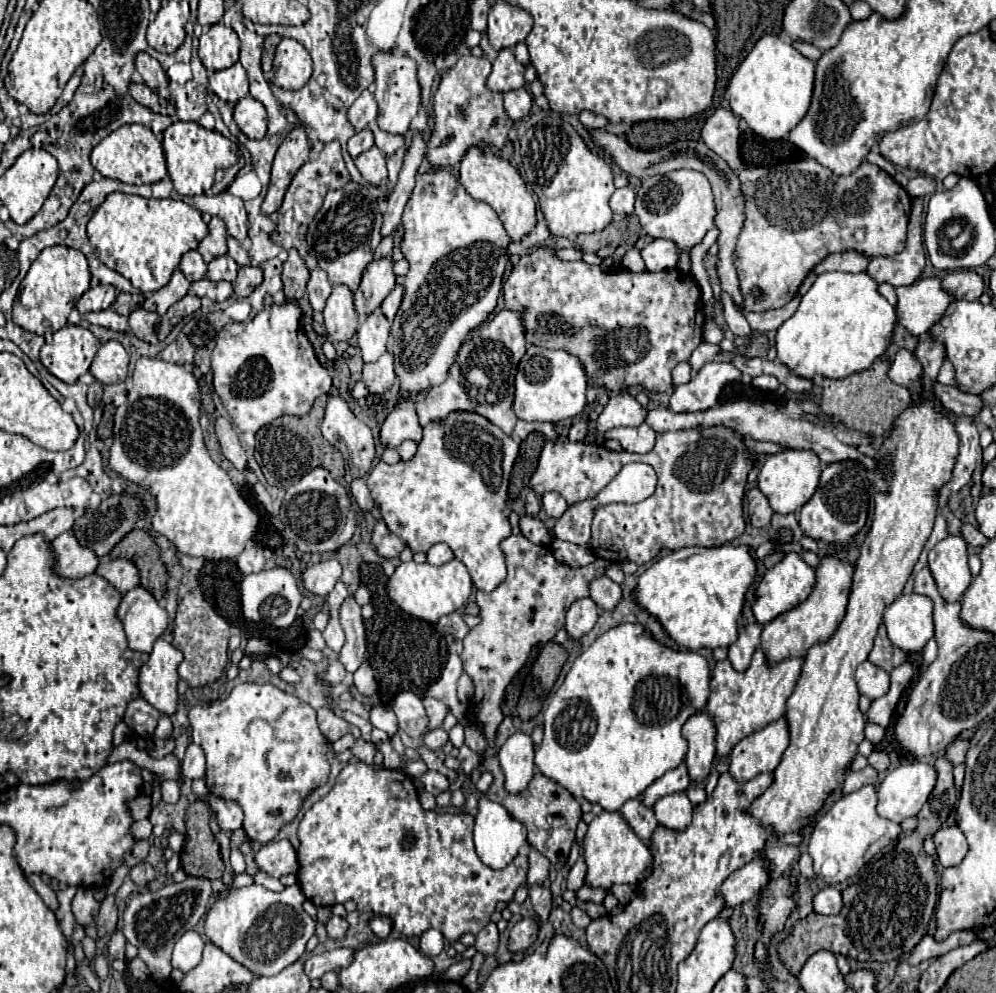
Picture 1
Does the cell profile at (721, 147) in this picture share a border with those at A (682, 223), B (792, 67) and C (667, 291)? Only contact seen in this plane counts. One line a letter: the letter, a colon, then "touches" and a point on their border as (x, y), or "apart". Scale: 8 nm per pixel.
A: apart
B: touches (732, 111)
C: apart

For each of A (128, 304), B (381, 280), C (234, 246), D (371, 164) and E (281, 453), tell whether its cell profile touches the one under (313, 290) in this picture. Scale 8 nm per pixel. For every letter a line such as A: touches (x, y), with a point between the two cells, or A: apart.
A: apart
B: apart
C: apart
D: apart
E: apart

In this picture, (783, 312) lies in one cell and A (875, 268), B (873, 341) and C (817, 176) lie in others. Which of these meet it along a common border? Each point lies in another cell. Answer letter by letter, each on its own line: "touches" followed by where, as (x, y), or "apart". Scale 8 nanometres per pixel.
A: apart
B: touches (789, 316)
C: touches (770, 309)

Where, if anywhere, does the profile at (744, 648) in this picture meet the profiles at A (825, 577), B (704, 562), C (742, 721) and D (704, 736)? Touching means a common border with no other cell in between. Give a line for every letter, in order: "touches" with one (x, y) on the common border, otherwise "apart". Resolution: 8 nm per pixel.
A: touches (759, 636)
B: touches (736, 637)
C: touches (746, 667)
D: apart

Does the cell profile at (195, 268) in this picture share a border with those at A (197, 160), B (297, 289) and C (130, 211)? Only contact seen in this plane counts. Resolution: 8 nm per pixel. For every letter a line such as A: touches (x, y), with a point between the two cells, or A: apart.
A: apart
B: apart
C: touches (183, 254)

